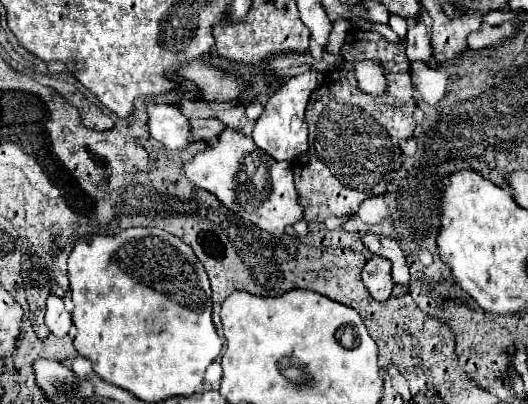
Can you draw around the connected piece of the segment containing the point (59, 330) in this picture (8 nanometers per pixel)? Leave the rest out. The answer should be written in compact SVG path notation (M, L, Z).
M57 295L47 297L47 311L45 311L45 325L57 337L63 337L71 329L71 313L65 309L65 303Z

